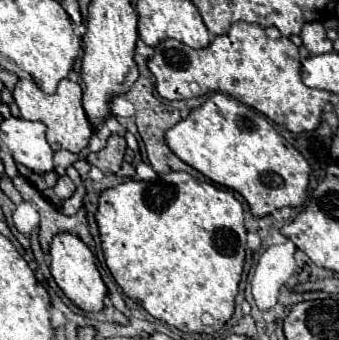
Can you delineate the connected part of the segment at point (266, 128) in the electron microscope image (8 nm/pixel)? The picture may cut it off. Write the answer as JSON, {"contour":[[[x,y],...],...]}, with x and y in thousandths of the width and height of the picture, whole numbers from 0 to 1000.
{"contour":[[[631,274],[584,321],[560,326],[549,350],[525,356],[513,374],[501,374],[501,385],[490,385],[490,421],[537,474],[566,485],[590,509],[602,509],[614,526],[702,562],[732,591],[749,638],[796,632],[808,615],[826,615],[844,603],[885,609],[903,591],[917,509],[909,474],[861,426],[838,421],[832,397],[820,397],[820,385],[796,368],[796,356],[773,332],[696,297],[678,279]]]}

